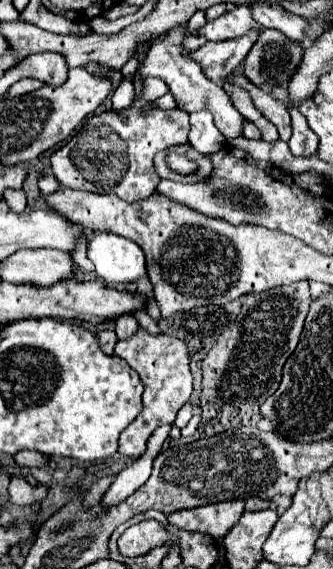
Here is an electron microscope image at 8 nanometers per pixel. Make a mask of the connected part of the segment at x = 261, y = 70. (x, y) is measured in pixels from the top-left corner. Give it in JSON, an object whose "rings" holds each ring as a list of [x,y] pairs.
{"rings":[[[270,30],[270,36],[258,36],[256,44],[244,58],[244,76],[258,88],[270,92],[274,86],[290,82],[302,62],[302,46],[288,40],[278,30]]]}

